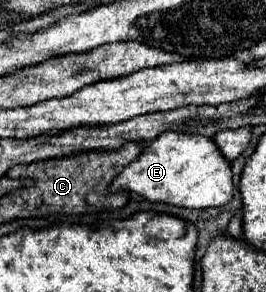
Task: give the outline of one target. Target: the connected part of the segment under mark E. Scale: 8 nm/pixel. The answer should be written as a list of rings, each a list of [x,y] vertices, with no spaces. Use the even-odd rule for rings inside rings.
[[[172,131],[146,143],[142,153],[124,167],[110,185],[112,193],[128,191],[150,203],[170,203],[186,209],[220,207],[232,199],[232,189],[230,163],[210,139],[198,135],[172,135]]]

